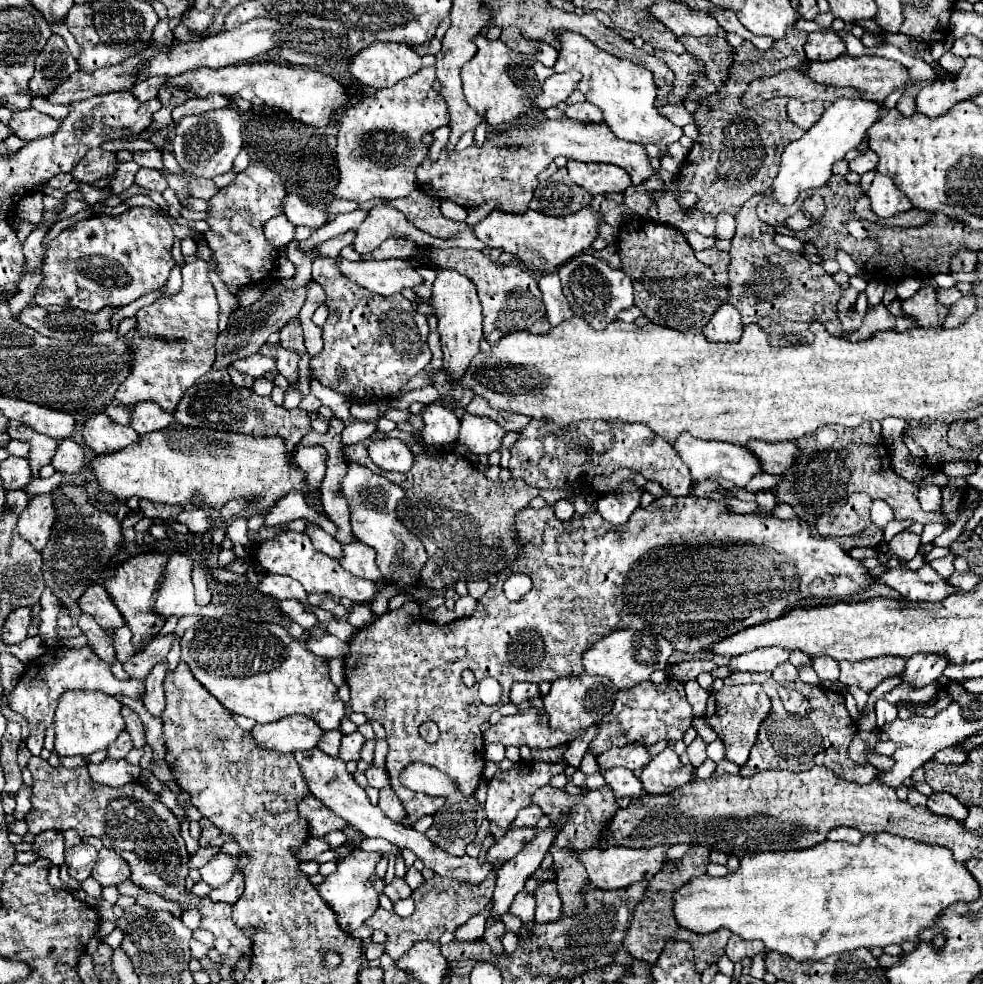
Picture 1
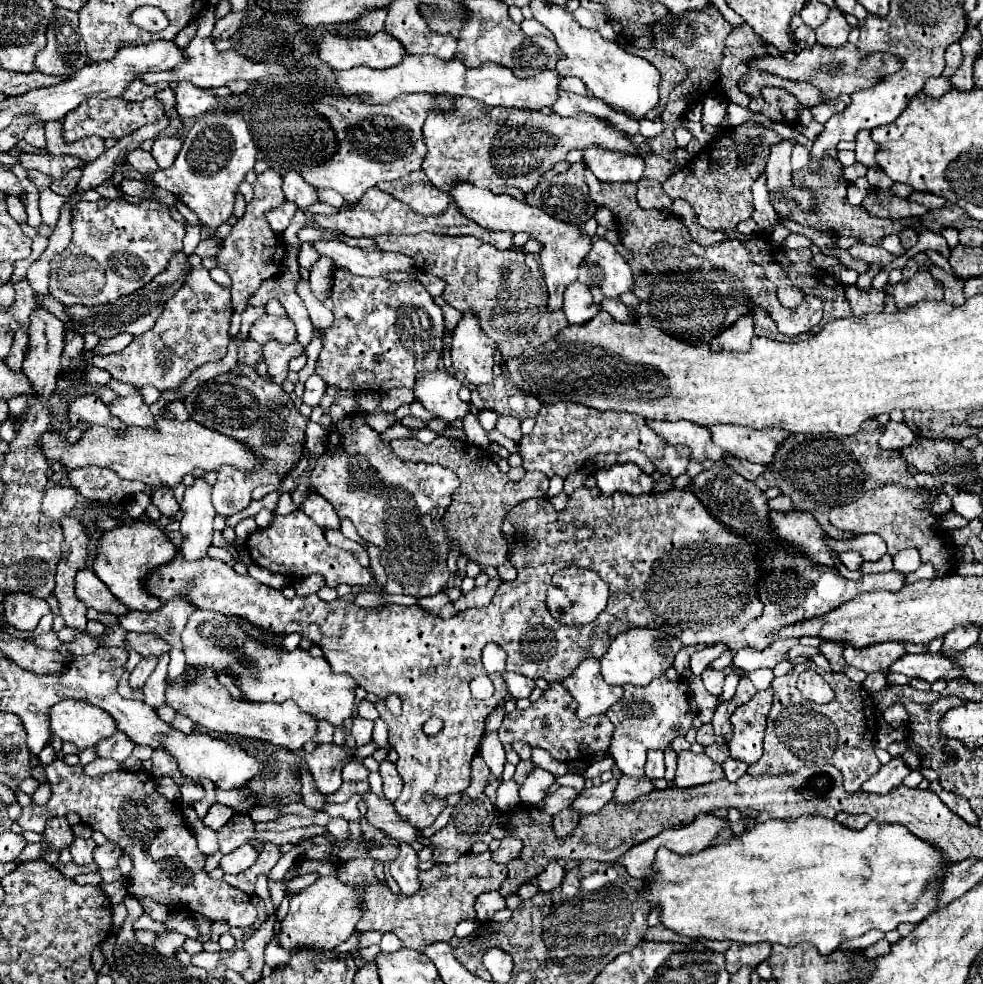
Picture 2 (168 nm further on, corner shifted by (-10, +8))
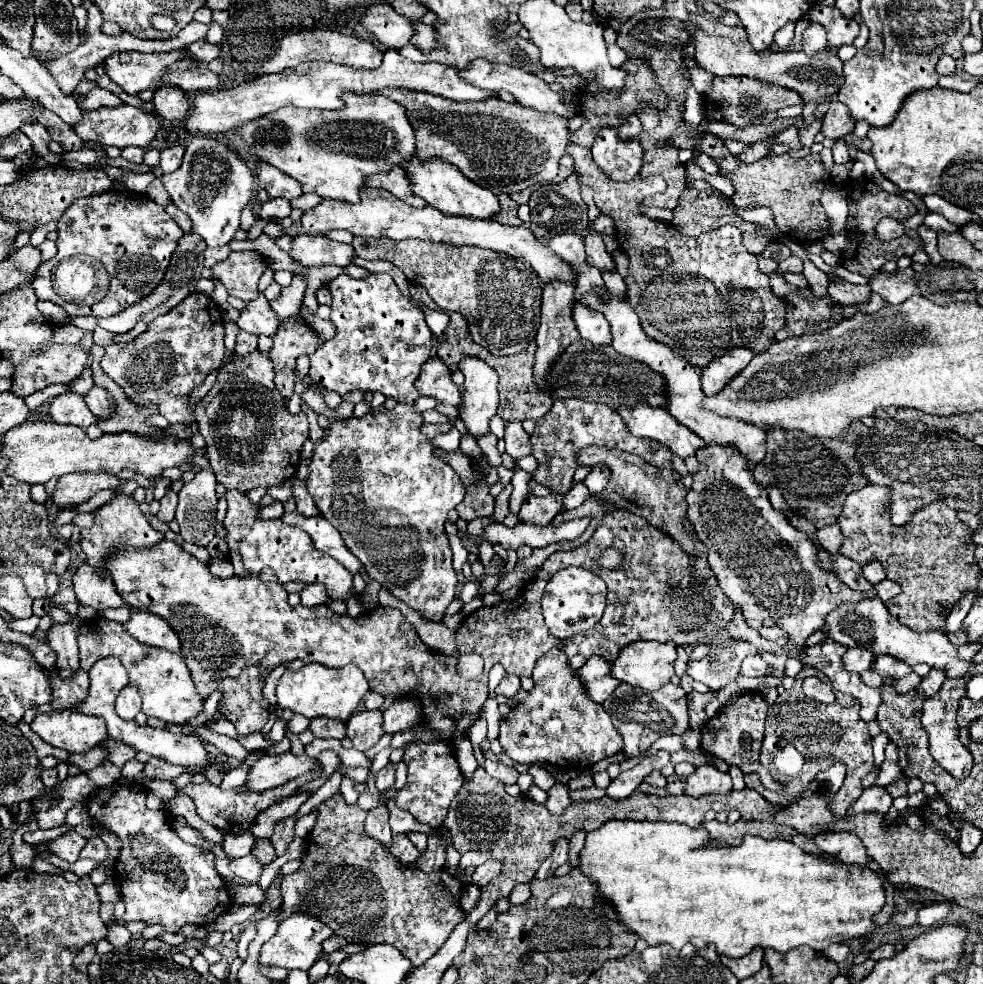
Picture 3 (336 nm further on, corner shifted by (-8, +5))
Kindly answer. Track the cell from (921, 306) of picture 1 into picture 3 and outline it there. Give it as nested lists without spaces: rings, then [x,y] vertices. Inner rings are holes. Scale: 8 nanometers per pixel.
[[[878,270],[874,276],[870,276],[870,288],[872,292],[880,294],[888,304],[902,304],[912,294],[920,294],[914,280],[900,280],[884,270]]]

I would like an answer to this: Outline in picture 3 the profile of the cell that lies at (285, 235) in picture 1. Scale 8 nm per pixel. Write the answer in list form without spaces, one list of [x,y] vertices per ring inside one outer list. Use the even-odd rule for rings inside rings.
[[[270,198],[266,202],[260,204],[260,210],[258,210],[258,218],[270,218],[270,220],[278,220],[278,218],[286,218],[290,216],[290,202],[288,200],[282,200],[282,198]]]

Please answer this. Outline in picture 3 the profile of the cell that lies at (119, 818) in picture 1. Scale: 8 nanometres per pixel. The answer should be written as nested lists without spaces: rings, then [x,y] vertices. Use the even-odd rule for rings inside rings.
[[[114,784],[90,800],[88,812],[96,824],[112,830],[122,840],[116,882],[126,904],[124,922],[140,920],[148,926],[160,924],[166,932],[178,932],[184,924],[208,926],[230,910],[232,900],[214,868],[214,852],[182,842],[162,810],[146,808],[146,790]]]

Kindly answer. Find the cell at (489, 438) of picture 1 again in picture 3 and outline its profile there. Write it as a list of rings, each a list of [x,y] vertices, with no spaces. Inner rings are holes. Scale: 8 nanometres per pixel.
[[[506,422],[504,442],[506,442],[506,452],[508,452],[514,460],[532,454],[530,434],[524,432],[524,428],[522,428],[520,422]]]

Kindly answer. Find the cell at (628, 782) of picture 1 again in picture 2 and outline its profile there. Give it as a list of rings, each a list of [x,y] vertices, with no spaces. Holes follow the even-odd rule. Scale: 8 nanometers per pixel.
[[[652,679],[646,687],[624,685],[624,695],[612,709],[608,709],[608,719],[614,723],[614,733],[610,741],[610,755],[614,757],[622,775],[628,777],[644,777],[644,763],[648,749],[664,749],[672,743],[674,737],[686,735],[692,727],[692,719],[696,715],[694,693],[686,681],[676,679]]]

